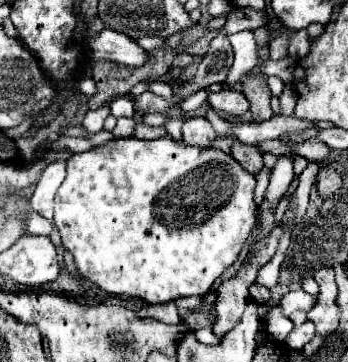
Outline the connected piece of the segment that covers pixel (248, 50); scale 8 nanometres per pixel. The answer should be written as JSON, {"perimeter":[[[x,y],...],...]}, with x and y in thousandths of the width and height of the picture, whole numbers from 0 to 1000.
{"perimeter":[[[718,83],[678,88],[678,94],[655,99],[655,110],[667,116],[678,160],[672,160],[672,177],[661,188],[661,204],[655,204],[649,227],[638,232],[644,243],[678,238],[695,221],[695,210],[718,204],[741,182],[741,171],[747,171],[747,160],[741,160],[741,127],[736,127],[730,94]]]}

